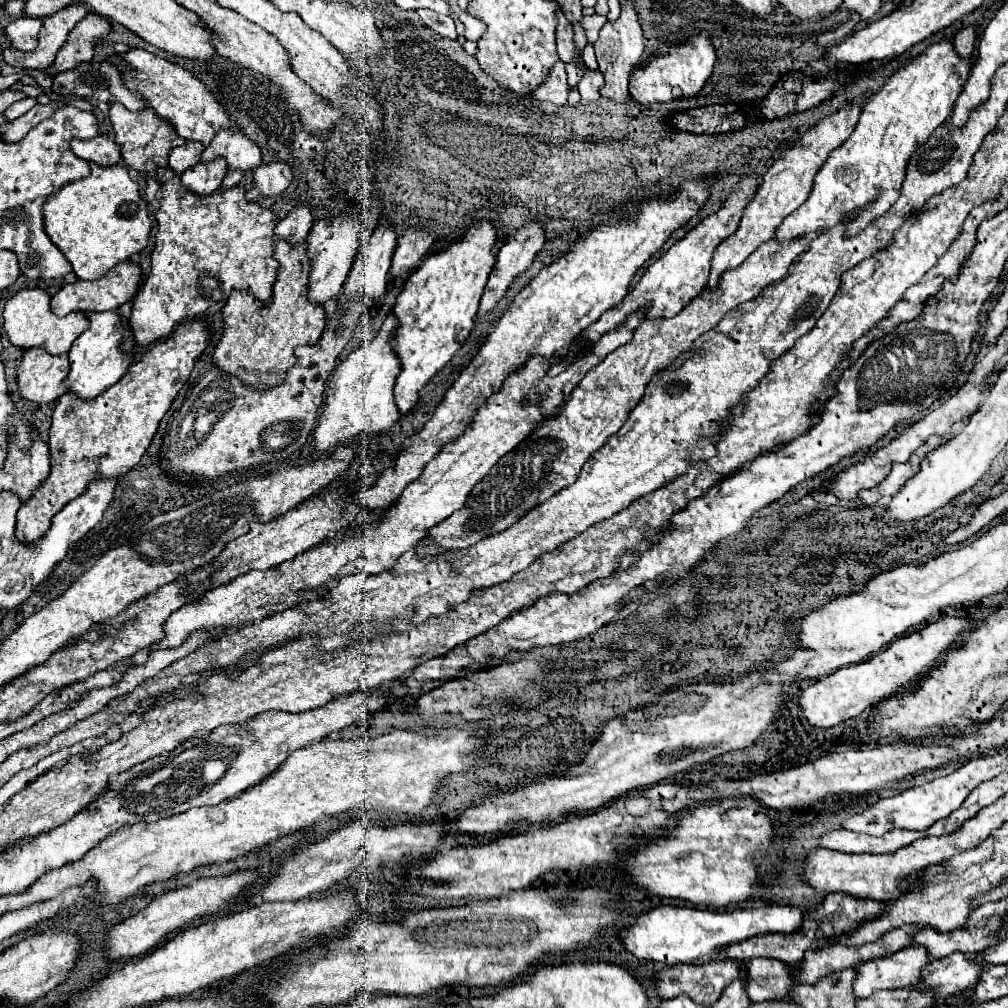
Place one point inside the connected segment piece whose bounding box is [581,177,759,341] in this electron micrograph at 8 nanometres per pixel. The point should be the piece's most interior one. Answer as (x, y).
(679, 274)

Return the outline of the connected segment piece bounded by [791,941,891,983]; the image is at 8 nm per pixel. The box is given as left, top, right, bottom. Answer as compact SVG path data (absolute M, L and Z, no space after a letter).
M881 941L865 943L859 947L833 943L825 945L821 949L809 950L805 953L805 963L793 967L791 975L797 983L815 983L823 979L825 975L831 975L833 971L843 971L847 967L853 967L861 961L869 961L881 955L889 955L891 951L881 945Z

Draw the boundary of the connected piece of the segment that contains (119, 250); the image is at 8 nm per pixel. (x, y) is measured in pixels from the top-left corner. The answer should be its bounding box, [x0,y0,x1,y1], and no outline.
[43,163,151,279]

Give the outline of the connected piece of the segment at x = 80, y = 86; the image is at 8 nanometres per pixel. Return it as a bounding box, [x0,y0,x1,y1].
[52,61,145,111]

